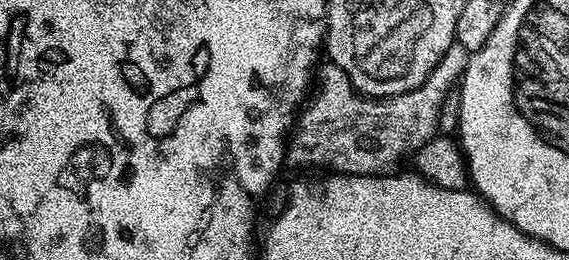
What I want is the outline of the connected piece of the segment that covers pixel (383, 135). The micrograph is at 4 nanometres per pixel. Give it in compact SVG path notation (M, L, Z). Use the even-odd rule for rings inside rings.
M455 42L442 55L438 65L428 74L428 78L417 88L399 96L381 98L363 98L352 86L348 74L340 70L340 66L329 62L323 63L316 72L316 87L309 99L305 101L304 107L297 113L296 123L289 133L289 163L291 160L302 168L327 168L325 171L330 174L374 178L385 173L382 172L385 168L400 163L405 156L406 159L413 157L417 149L424 146L435 135L434 127L438 124L438 111L441 110L446 95L449 92L451 95L452 89L461 81L467 59L468 54L464 46Z

